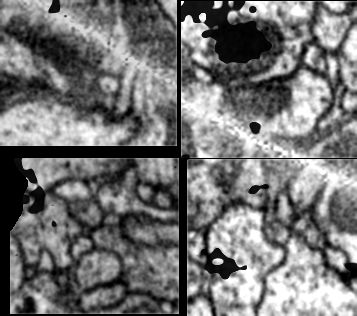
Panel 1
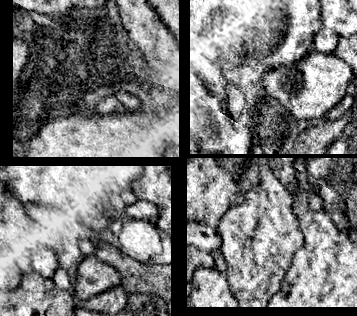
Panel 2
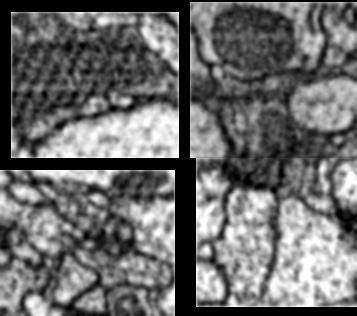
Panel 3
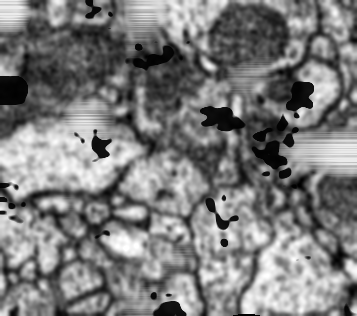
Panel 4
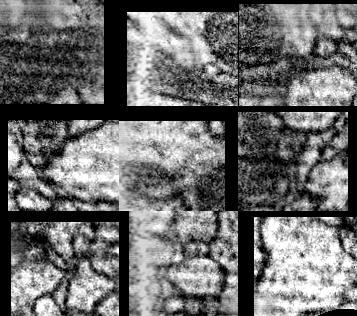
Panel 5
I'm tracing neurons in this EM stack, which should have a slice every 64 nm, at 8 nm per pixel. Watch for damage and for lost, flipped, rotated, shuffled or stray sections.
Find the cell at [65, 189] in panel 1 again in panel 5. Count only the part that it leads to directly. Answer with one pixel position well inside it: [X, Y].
[27, 199]

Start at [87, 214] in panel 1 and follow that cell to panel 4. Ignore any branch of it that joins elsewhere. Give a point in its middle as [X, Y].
[78, 228]

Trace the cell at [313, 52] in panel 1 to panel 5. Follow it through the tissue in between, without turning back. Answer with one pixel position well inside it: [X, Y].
[325, 48]

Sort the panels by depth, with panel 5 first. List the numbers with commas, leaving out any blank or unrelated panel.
5, 3, 2, 4, 1

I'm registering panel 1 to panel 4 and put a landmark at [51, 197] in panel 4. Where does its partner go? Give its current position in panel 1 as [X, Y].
[68, 186]

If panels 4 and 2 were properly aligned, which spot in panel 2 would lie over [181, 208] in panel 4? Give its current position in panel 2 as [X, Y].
[211, 213]

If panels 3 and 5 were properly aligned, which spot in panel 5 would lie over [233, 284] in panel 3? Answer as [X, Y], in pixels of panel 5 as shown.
[226, 285]

